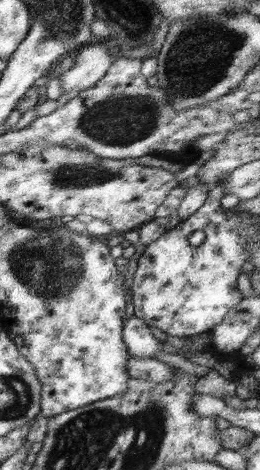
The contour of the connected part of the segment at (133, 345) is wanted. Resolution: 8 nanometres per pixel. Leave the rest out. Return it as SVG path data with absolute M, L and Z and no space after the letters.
M132 316L123 324L122 339L126 344L129 356L132 358L155 358L155 354L162 350L161 342L154 338L150 327L142 318Z

